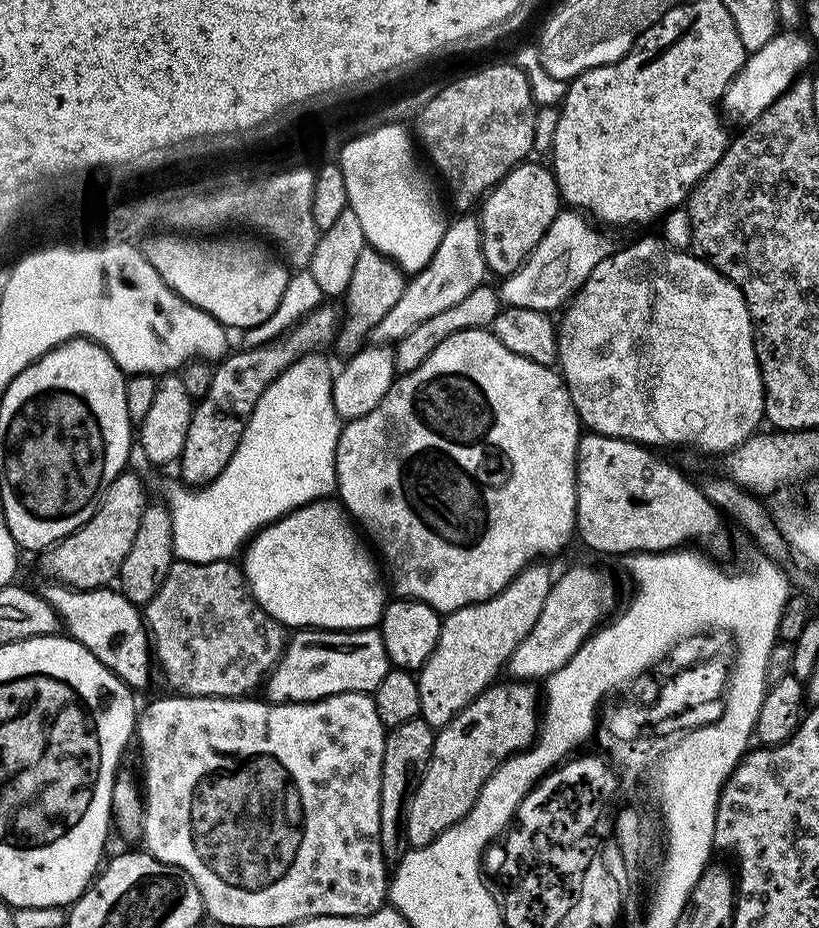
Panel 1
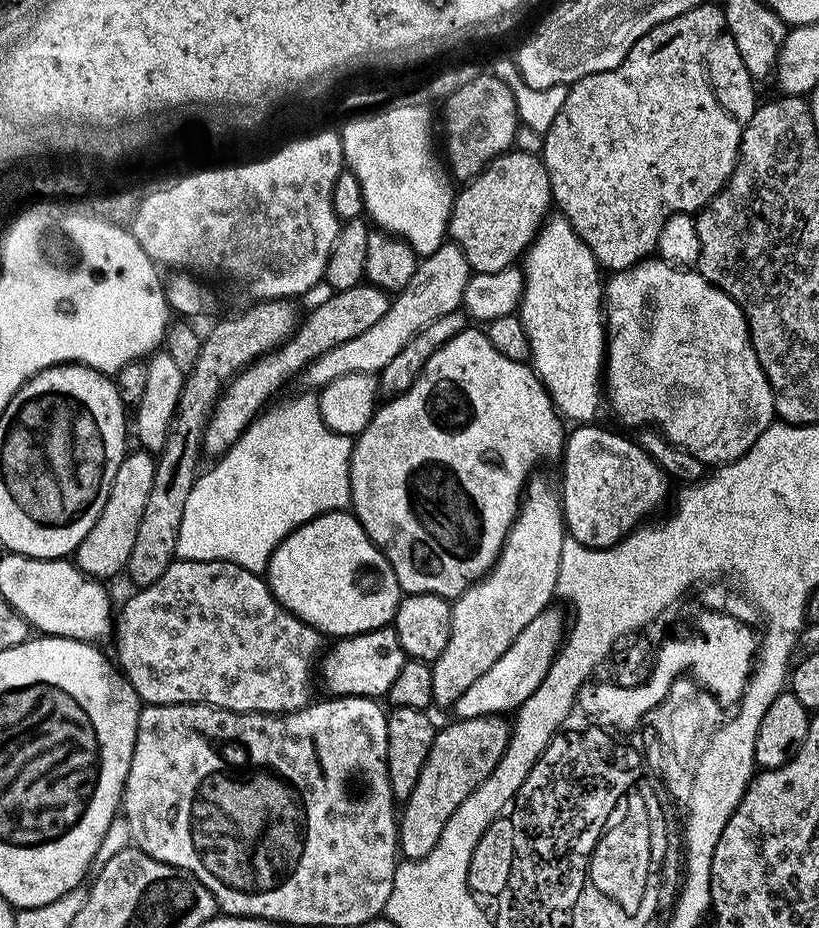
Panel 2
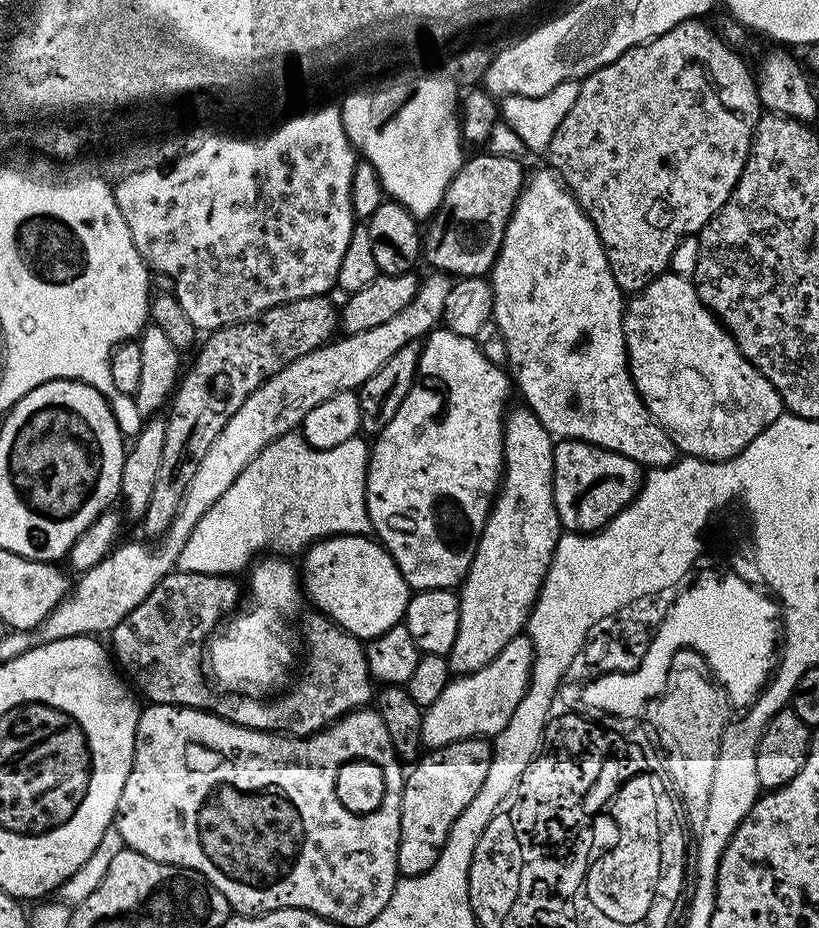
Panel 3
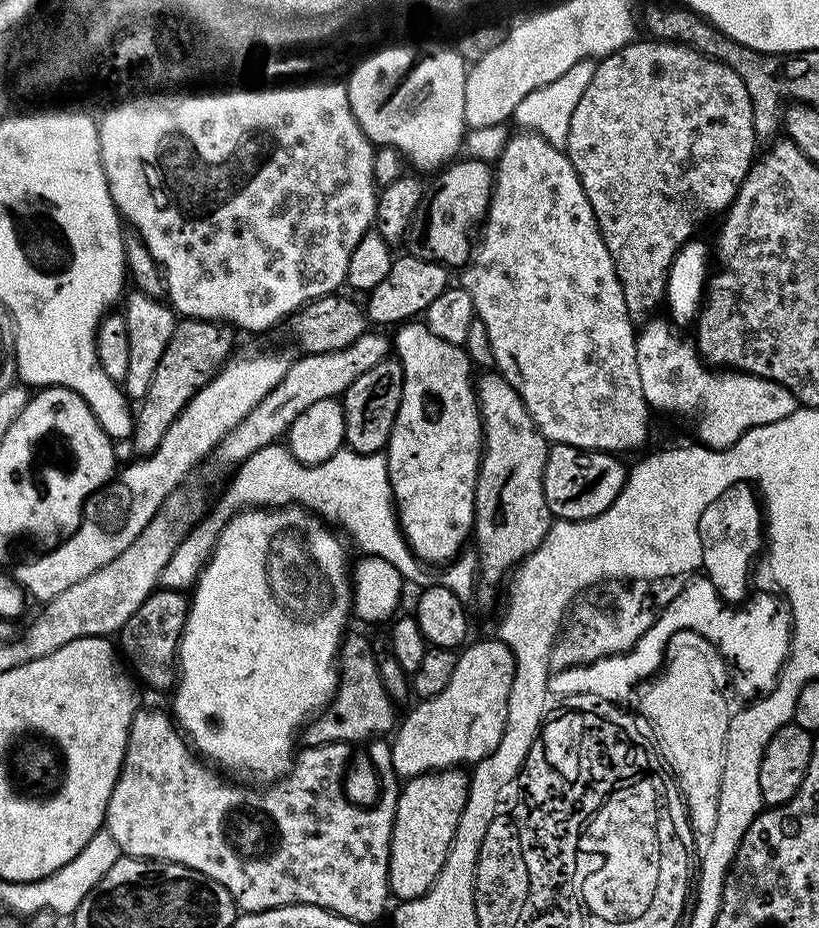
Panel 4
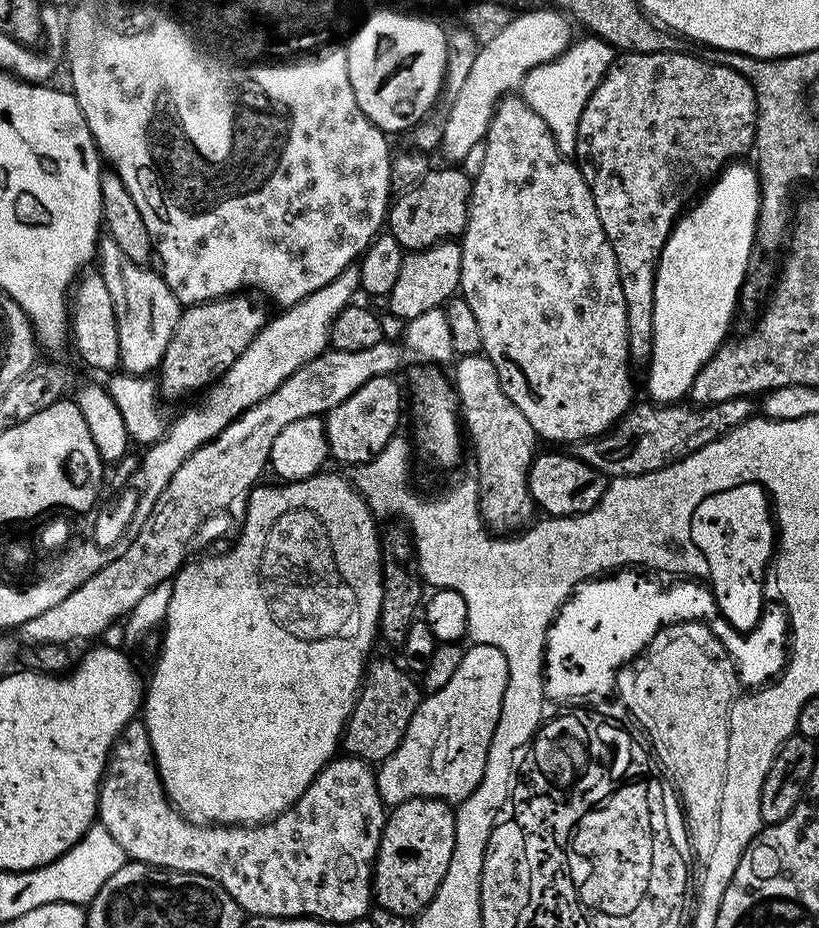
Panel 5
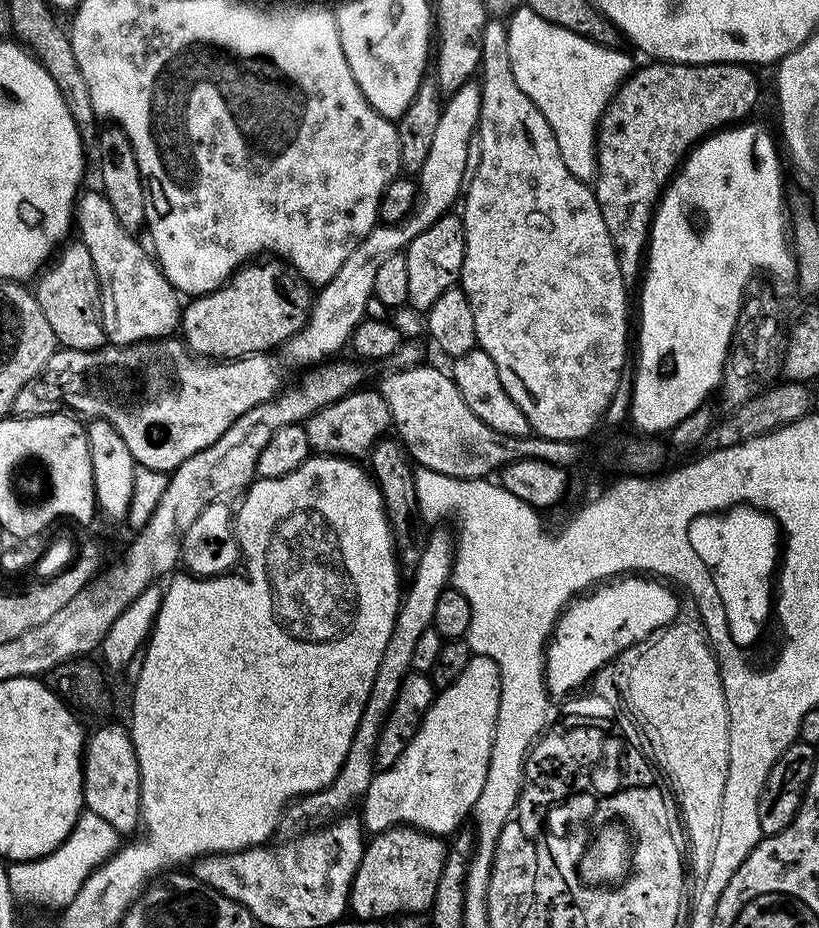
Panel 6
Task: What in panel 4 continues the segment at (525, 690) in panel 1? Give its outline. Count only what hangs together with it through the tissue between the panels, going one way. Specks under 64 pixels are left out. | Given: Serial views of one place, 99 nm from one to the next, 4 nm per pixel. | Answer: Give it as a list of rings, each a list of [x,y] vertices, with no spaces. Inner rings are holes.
[[[441,768],[425,776],[411,777],[401,787],[396,798],[388,863],[388,891],[397,901],[425,896],[442,866],[446,866],[450,842],[454,842],[458,818],[462,818],[468,797],[469,777],[462,773],[460,768]]]

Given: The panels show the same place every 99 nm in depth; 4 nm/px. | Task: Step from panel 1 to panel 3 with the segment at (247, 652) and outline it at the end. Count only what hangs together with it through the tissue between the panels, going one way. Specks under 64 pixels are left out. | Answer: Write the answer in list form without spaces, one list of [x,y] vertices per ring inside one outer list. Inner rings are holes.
[[[173,570],[111,630],[110,648],[115,663],[134,685],[135,691],[141,697],[145,696],[145,701],[203,708],[238,726],[290,736],[321,732],[348,712],[373,703],[374,681],[368,671],[365,645],[319,610],[311,610],[300,620],[304,669],[285,696],[277,700],[255,700],[252,694],[215,696],[208,689],[206,679],[206,645],[225,617],[237,611],[236,603],[240,600],[240,592],[242,596],[242,588],[232,580],[235,579],[228,574],[215,576],[206,572]]]

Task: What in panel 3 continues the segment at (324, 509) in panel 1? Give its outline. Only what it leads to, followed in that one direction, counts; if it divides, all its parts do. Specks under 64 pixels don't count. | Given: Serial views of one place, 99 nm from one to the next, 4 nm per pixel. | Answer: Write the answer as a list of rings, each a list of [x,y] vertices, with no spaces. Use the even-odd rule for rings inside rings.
[[[338,535],[331,538],[321,538],[307,549],[302,564],[302,588],[313,600],[315,607],[332,619],[340,628],[345,628],[362,642],[373,640],[404,619],[404,611],[408,605],[410,589],[402,578],[394,558],[384,548],[383,544],[367,535]]]

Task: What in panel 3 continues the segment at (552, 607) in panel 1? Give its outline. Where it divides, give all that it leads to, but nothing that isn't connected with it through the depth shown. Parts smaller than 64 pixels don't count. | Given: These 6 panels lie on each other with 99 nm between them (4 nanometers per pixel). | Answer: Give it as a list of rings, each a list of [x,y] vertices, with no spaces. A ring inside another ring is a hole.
[[[521,634],[512,639],[502,654],[494,658],[480,670],[474,670],[467,676],[456,676],[449,679],[446,690],[438,702],[434,702],[424,712],[424,721],[420,738],[425,749],[441,748],[450,742],[458,742],[466,738],[495,738],[510,722],[510,714],[518,710],[518,702],[528,692],[532,675],[532,641]]]

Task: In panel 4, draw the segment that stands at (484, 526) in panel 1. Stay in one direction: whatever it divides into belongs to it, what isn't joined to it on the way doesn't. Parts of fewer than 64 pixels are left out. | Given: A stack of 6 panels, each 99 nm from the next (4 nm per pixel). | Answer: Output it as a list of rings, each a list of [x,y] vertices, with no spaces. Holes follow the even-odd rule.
[[[417,318],[409,320],[395,329],[396,340],[394,336],[394,356],[400,361],[404,371],[404,385],[402,386],[402,402],[398,406],[396,421],[392,427],[392,433],[388,439],[386,455],[388,458],[388,477],[392,487],[392,502],[396,505],[396,519],[400,521],[400,531],[404,533],[404,541],[411,548],[412,553],[418,560],[423,560],[429,566],[447,565],[449,562],[457,559],[461,555],[464,543],[469,543],[470,537],[474,532],[476,523],[476,479],[480,473],[480,458],[482,455],[482,445],[484,442],[484,429],[480,423],[480,403],[476,400],[476,385],[474,383],[474,365],[459,344],[451,344],[438,334],[434,334],[428,329],[427,323],[423,319]]]

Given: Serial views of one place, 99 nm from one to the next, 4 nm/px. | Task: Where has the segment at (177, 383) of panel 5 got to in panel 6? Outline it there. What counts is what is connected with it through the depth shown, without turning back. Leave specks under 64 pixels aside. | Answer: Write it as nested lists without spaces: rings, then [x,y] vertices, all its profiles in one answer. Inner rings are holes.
[[[264,258],[237,268],[223,288],[189,299],[185,308],[183,305],[178,328],[181,333],[184,331],[182,339],[195,355],[211,358],[216,362],[243,360],[246,356],[271,353],[271,348],[279,349],[291,336],[302,331],[312,310],[313,299],[313,289],[291,271],[283,260]]]

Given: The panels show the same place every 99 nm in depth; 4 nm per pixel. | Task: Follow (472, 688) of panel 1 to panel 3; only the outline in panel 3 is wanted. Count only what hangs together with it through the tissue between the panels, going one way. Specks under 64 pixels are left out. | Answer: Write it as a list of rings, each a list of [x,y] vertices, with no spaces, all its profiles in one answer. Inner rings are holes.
[[[519,406],[507,413],[502,425],[504,434],[504,459],[502,461],[502,479],[492,501],[492,510],[484,522],[484,529],[474,554],[474,562],[459,589],[460,617],[458,618],[458,638],[448,652],[449,673],[467,676],[474,670],[480,670],[498,654],[516,636],[525,631],[528,616],[540,593],[544,575],[548,573],[554,550],[562,535],[560,515],[554,502],[552,489],[552,449],[554,437],[546,431],[542,422],[532,413],[531,408]]]

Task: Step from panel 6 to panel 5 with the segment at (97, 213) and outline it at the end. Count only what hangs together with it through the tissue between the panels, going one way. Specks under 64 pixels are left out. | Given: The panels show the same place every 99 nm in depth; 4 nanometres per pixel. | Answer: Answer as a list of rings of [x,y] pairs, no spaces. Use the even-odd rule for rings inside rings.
[[[110,238],[101,239],[98,264],[99,260],[98,271],[106,282],[106,290],[110,290],[114,318],[118,318],[120,368],[129,376],[147,377],[159,369],[166,346],[170,346],[170,334],[174,334],[174,326],[178,326],[182,311],[181,302],[159,271],[151,272],[151,267],[130,262],[118,242]]]

